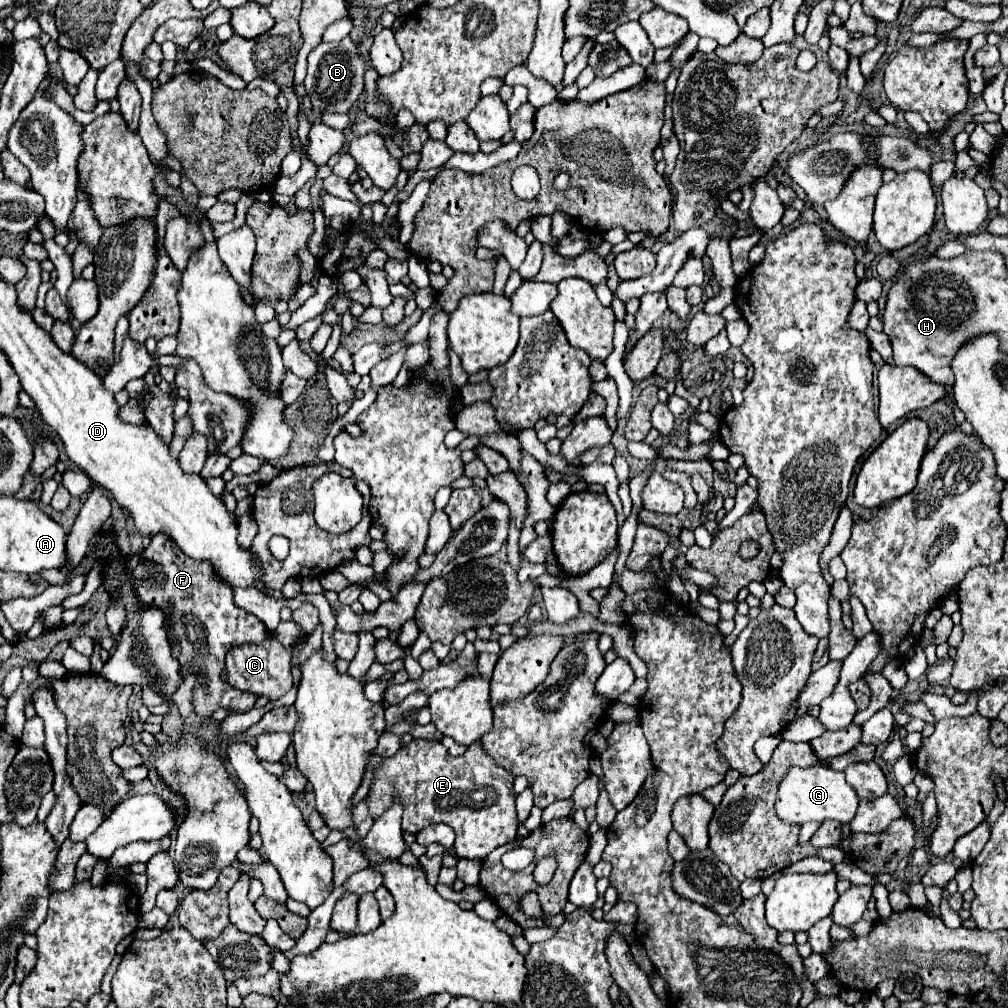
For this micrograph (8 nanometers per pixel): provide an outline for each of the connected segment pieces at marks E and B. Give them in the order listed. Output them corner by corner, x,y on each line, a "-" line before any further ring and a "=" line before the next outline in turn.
412,740
406,744
374,772
370,788
372,818
387,810
387,804
396,797
404,808
402,828
406,832
416,834
428,824
448,824
456,832
454,854
458,858
482,860
494,848
516,838
514,774
496,764
480,740
472,742
458,758
452,758
438,740
=
350,38
316,46
316,50
312,50
312,54
308,56
308,74
304,80
314,110
348,114
362,96
364,72
366,72
366,62
364,58
358,56
356,44
352,44

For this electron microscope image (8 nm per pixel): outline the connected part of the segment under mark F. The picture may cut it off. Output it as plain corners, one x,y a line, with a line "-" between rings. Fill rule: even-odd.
158,532
140,554
140,564
134,570
134,588
144,606
166,608
170,602
174,604
170,626
176,632
176,644
172,654
182,662
182,674
186,676
188,668
192,668
194,674
200,676
202,666
206,668
208,688
196,684
194,712
200,718
208,718
218,708
230,708
236,714
248,712
254,706
256,696
234,690
220,680
220,672
224,668
224,656
232,644
260,642
266,636
266,626
254,614
248,614
232,602
232,590
228,584
214,580
212,566
204,560
192,560
178,550
166,532

